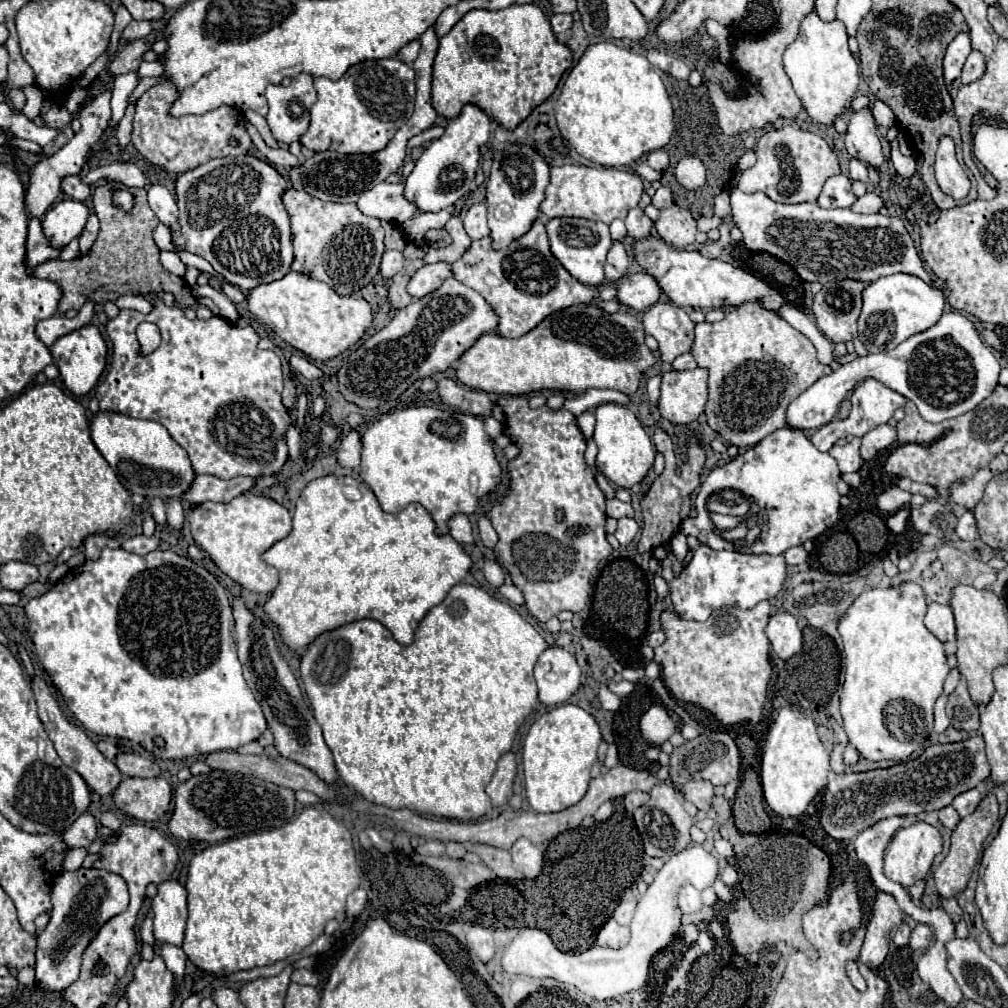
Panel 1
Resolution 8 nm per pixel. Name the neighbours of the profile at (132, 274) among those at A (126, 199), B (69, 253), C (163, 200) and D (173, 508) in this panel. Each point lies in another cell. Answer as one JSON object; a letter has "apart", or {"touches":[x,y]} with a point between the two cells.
{"A":{"touches":[117,206]},"B":{"touches":[70,259]},"C":{"touches":[151,208]},"D":"apart"}

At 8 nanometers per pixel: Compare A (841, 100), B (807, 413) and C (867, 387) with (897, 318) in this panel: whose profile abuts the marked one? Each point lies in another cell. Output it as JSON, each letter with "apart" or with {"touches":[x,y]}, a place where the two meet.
{"A":"apart","B":{"touches":[910,336]},"C":"apart"}

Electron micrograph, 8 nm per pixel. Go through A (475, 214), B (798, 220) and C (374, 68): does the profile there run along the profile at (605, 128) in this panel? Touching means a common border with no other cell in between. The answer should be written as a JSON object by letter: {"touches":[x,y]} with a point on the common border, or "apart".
{"A":"apart","B":"apart","C":"apart"}

